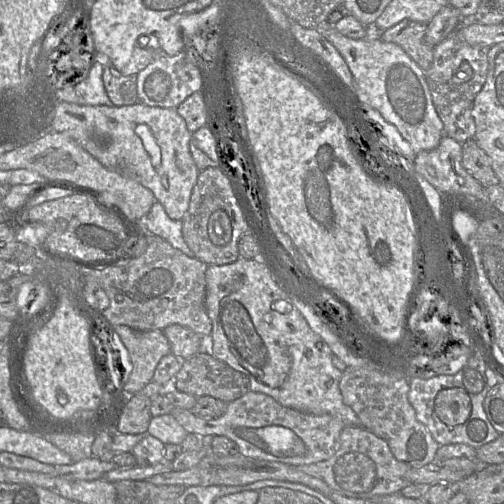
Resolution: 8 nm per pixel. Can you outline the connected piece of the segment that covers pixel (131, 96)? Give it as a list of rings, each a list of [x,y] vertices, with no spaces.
[[[105,62],[103,83],[113,105],[127,106],[139,102],[137,75],[123,75],[112,64]]]

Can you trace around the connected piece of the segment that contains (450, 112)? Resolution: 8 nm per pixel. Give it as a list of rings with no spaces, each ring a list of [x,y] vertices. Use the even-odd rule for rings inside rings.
[[[460,26],[435,46],[432,65],[425,72],[435,109],[444,126],[444,135],[455,139],[459,143],[464,143],[475,137],[476,124],[473,118],[473,103],[487,79],[489,49],[489,47],[467,44],[461,37]],[[463,62],[467,62],[472,66],[473,76],[465,83],[454,84],[452,76]]]

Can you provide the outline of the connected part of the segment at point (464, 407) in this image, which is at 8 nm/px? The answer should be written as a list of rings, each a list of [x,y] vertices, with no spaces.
[[[462,388],[444,389],[436,395],[434,411],[446,426],[461,425],[472,412],[471,398]]]

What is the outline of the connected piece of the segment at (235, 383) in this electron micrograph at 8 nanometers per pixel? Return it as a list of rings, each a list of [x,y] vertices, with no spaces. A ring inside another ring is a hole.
[[[198,352],[184,360],[171,387],[196,398],[211,396],[230,403],[250,391],[250,381],[213,355]]]

